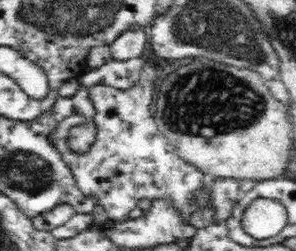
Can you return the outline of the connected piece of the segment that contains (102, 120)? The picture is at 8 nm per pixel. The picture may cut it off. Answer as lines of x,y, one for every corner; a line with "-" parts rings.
146,65
140,73
140,82
130,89
116,89
108,85
90,87
90,96
96,108
94,126
97,134
89,149
78,153
68,144
70,129
88,120
80,114
71,115
61,122
52,135
53,143
69,163
80,191
96,198
114,223
129,222
130,213
140,199
170,198
193,225
208,227
212,225
211,209
201,211
191,201
193,191
202,185
204,173
178,155
178,150
166,139
154,120
152,103
156,99
154,89
158,85
158,73
160,71
156,71
156,66

